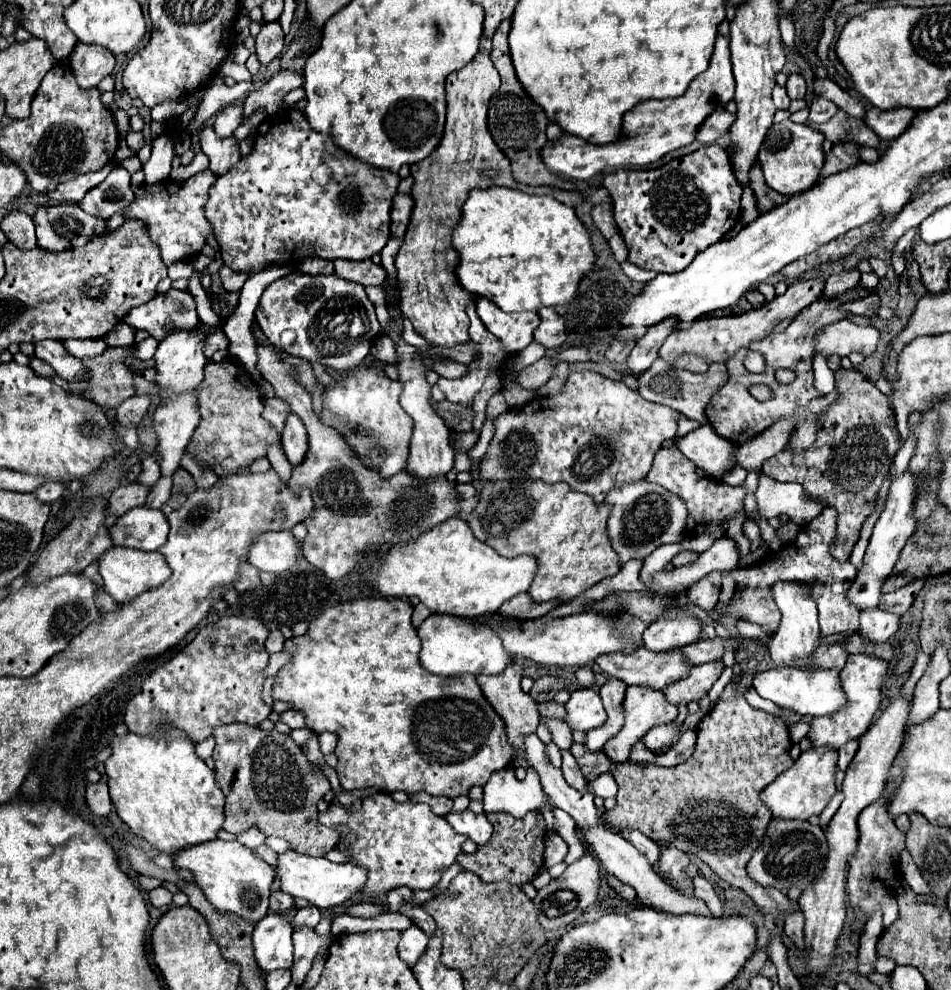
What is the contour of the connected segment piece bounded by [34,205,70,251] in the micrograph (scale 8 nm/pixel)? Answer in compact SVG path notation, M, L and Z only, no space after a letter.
M40 205L36 215L34 215L34 223L36 223L36 235L38 235L38 247L40 249L46 249L46 251L64 251L70 247L70 241L56 235L52 225L48 223L46 219L46 213L44 213L44 207L46 205Z

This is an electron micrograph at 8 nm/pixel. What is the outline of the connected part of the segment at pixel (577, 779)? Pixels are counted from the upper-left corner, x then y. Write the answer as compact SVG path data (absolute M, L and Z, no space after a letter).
M562 751L562 773L570 787L586 793L586 779L582 777L582 771L570 751Z

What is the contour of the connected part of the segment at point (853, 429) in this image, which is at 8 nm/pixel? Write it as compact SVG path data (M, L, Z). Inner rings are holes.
M836 369L834 377L838 399L818 421L814 447L808 447L802 455L790 455L790 451L782 449L764 463L762 473L776 481L800 483L808 497L838 511L836 539L830 545L830 553L838 561L848 561L864 521L876 509L880 487L888 479L894 455L904 441L898 435L896 419L886 395L874 383L866 381L862 373L846 369Z

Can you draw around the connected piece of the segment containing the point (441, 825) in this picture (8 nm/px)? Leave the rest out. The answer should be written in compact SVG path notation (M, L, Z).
M372 793L372 795L364 797L362 799L362 809L356 811L356 813L348 813L342 805L330 805L330 809L326 813L318 813L318 821L322 825L328 825L328 827L348 825L356 833L354 843L350 843L348 847L352 849L352 859L350 861L358 863L358 865L364 865L368 869L368 881L362 889L364 895L386 893L392 887L400 887L400 885L406 885L412 891L436 887L442 873L452 863L456 863L458 855L462 853L462 843L466 841L466 837L456 833L444 817L432 813L426 803L412 803L412 801L398 803L388 793Z

